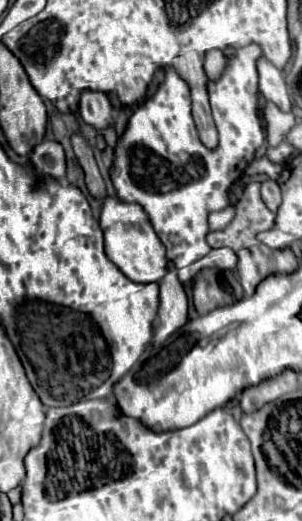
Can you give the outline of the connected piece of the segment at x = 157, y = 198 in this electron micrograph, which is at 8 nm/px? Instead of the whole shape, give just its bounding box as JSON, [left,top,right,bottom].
[111,45,265,267]

